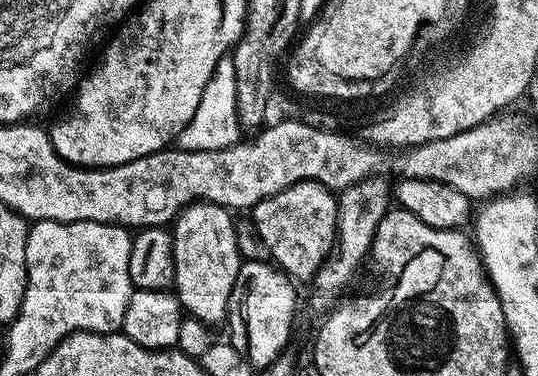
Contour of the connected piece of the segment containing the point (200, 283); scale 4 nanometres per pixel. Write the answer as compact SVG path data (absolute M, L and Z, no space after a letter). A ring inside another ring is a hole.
M197 201L184 208L171 224L172 256L174 257L174 294L180 306L191 318L209 325L223 324L228 318L228 302L238 277L242 262L238 245L235 244L236 223L229 208L219 207L213 203Z

